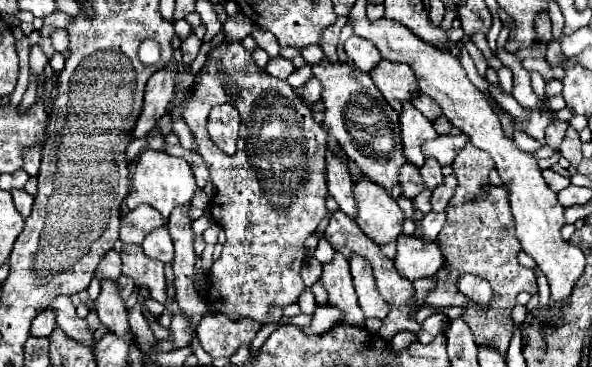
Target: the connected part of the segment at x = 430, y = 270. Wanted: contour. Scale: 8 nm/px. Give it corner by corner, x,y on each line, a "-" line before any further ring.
400,235
394,263
400,275
414,281
424,277
434,277
438,269
444,265
444,257
436,241
422,241
418,237

